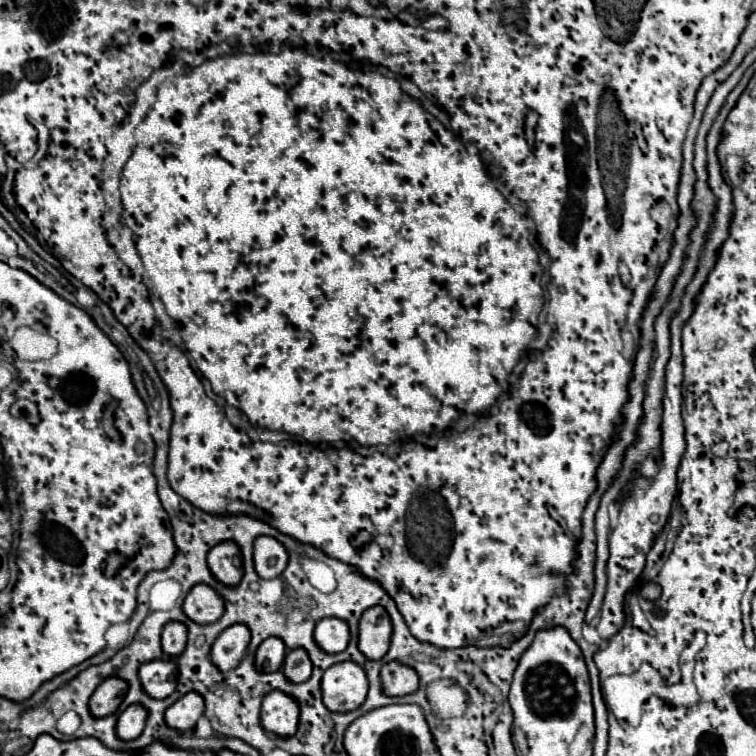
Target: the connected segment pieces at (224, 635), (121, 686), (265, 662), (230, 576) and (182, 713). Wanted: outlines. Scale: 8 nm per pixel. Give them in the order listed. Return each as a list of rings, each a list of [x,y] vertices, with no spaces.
[[[233,624],[229,626],[227,630],[223,630],[217,640],[213,642],[211,646],[211,660],[213,664],[221,670],[221,672],[229,672],[233,670],[241,658],[243,658],[243,652],[247,650],[249,646],[249,640],[251,640],[251,632],[247,626],[243,624]]]
[[[109,678],[99,684],[99,688],[93,692],[89,700],[89,710],[97,718],[105,718],[117,712],[121,700],[125,698],[127,682],[121,678]]]
[[[267,638],[255,652],[255,668],[261,672],[277,672],[285,658],[285,644],[279,638]]]
[[[221,542],[207,556],[211,574],[225,586],[237,586],[243,578],[243,560],[237,544]]]
[[[189,692],[167,708],[165,724],[177,732],[187,732],[203,716],[203,710],[205,710],[203,698],[197,692]]]

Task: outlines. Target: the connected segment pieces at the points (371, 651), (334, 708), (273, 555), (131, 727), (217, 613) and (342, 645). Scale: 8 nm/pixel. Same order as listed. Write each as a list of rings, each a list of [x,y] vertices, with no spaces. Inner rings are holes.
[[[373,606],[363,612],[359,622],[359,642],[357,648],[367,660],[381,660],[389,650],[391,620],[381,606]]]
[[[355,662],[335,664],[321,678],[321,694],[329,712],[351,712],[365,702],[367,676]]]
[[[259,536],[253,546],[253,560],[255,560],[255,572],[263,580],[277,578],[285,566],[287,566],[287,552],[285,548],[271,536]]]
[[[139,704],[129,706],[129,708],[127,708],[123,714],[119,714],[119,718],[117,718],[117,726],[115,726],[117,736],[119,736],[121,740],[125,740],[125,742],[135,740],[135,738],[143,732],[145,720],[147,720],[145,708],[141,708]]]
[[[197,584],[183,602],[183,612],[197,624],[211,624],[221,618],[225,606],[221,596],[207,584]]]
[[[325,618],[325,620],[319,620],[317,622],[315,632],[313,632],[313,638],[315,638],[317,646],[323,652],[337,654],[337,652],[343,652],[347,648],[349,628],[347,628],[347,624],[343,620]]]

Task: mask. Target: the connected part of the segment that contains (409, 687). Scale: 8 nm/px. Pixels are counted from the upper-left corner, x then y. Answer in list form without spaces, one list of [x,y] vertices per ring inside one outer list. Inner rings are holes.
[[[389,662],[381,668],[381,686],[385,696],[405,696],[419,688],[419,676],[409,666]]]

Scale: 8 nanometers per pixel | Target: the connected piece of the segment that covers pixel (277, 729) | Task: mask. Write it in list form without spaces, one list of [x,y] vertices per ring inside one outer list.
[[[275,690],[269,692],[263,698],[263,706],[261,706],[261,726],[275,734],[275,736],[293,736],[293,732],[297,732],[297,724],[299,724],[299,704]]]

